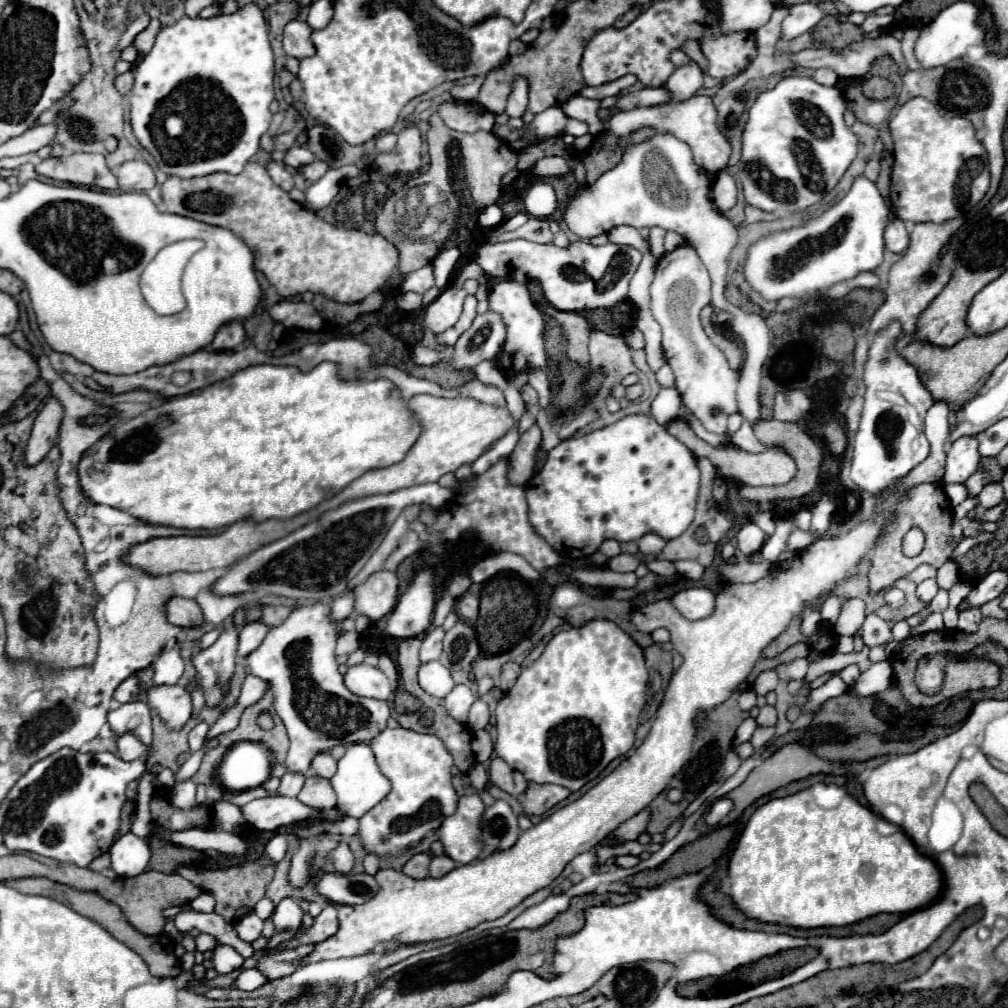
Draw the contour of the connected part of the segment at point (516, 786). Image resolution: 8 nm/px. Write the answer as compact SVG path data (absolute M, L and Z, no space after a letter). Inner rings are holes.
M493 758L491 760L491 768L489 768L489 780L499 786L501 790L505 790L507 794L519 798L525 794L529 782L523 778L521 772L511 770L501 758Z

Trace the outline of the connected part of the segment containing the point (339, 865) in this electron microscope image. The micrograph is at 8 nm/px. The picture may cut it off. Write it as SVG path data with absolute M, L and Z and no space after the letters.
M347 842L339 844L339 848L335 848L335 852L331 854L331 860L333 860L333 866L335 866L337 874L351 874L353 854L351 854Z

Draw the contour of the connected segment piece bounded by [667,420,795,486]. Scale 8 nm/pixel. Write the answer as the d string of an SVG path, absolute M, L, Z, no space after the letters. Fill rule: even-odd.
M673 420L667 426L667 430L675 438L679 438L697 458L709 458L713 462L713 466L717 468L717 474L721 478L735 478L735 480L739 480L741 484L747 484L747 486L781 486L781 484L787 484L795 476L795 470L789 470L789 454L781 448L771 448L763 454L749 454L749 452L735 448L735 446L713 448L707 442L703 442L701 438L697 438L693 434L693 430L687 426L685 420Z

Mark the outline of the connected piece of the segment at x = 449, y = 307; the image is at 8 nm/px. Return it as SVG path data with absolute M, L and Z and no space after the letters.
M467 280L463 288L445 288L435 302L425 308L425 326L435 334L451 328L463 310L463 300L467 294L475 294L479 284L475 280Z

